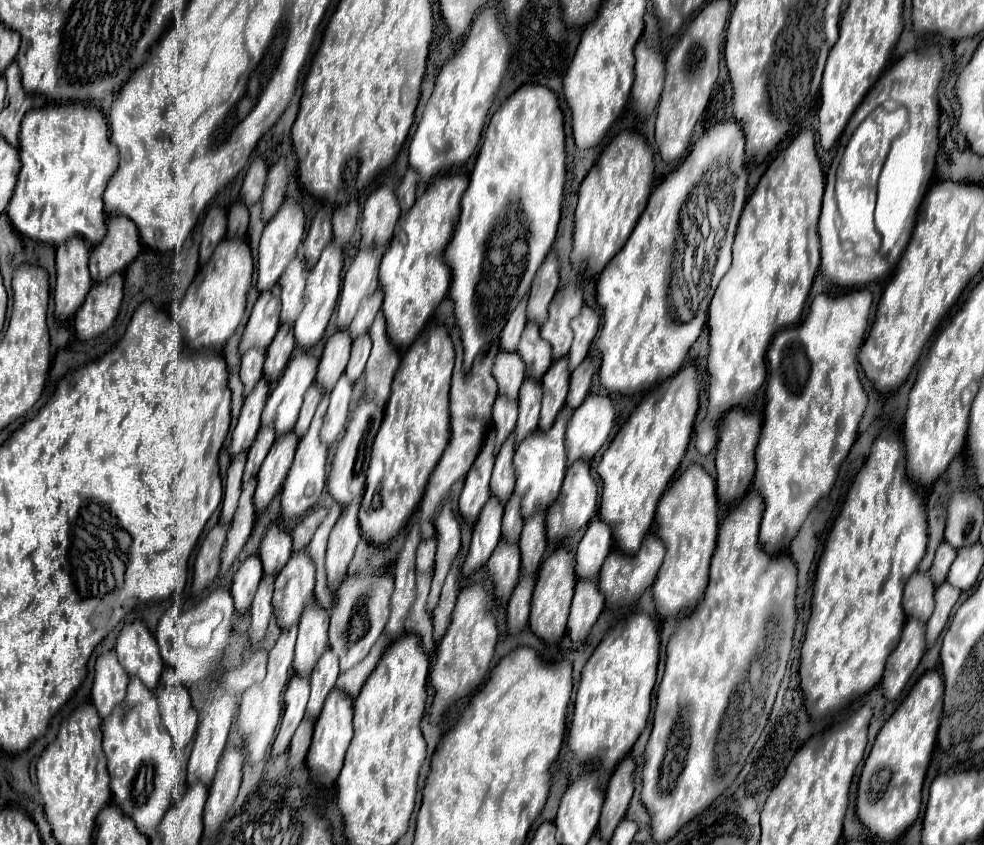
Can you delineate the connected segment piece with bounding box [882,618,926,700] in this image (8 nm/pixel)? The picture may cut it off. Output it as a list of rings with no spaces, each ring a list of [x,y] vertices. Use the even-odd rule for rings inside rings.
[[[908,618],[902,638],[896,646],[896,650],[890,654],[886,662],[886,670],[882,676],[882,690],[886,700],[896,700],[906,682],[910,680],[912,672],[916,670],[920,658],[926,650],[926,624],[918,618]]]

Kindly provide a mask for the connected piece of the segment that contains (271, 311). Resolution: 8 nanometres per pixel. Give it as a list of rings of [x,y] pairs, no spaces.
[[[272,286],[270,290],[262,290],[260,298],[256,300],[242,342],[240,352],[244,354],[250,346],[268,348],[274,340],[274,334],[280,326],[280,286]]]

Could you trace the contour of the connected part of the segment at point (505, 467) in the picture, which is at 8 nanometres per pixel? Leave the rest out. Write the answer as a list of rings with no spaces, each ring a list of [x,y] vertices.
[[[510,434],[510,438],[506,438],[506,442],[502,444],[490,480],[492,496],[496,496],[502,504],[508,502],[516,484],[516,470],[512,466],[512,456],[514,456],[514,434]]]

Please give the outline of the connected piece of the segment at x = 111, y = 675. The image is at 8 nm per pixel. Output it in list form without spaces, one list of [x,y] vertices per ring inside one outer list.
[[[116,650],[104,652],[98,656],[94,666],[94,684],[92,684],[92,702],[100,718],[110,716],[114,706],[118,706],[126,696],[128,674],[116,658]]]

